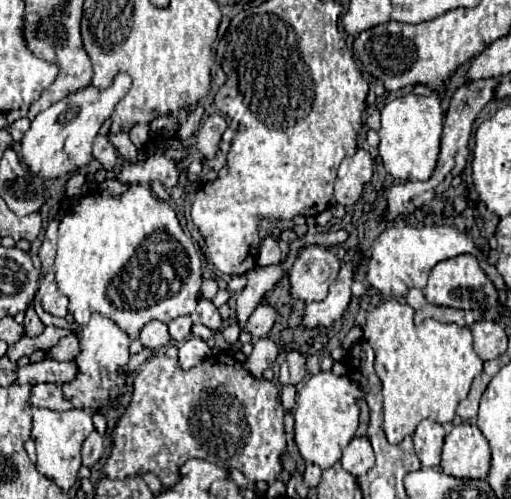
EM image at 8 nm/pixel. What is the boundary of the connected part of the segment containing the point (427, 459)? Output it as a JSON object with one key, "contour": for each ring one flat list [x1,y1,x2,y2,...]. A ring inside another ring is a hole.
{"contour":[[423,419,415,433,413,433,413,441,415,441,415,451,417,457,421,459,421,465,425,467,439,467,441,461,441,447,443,447,443,439,445,439,447,431,441,423,431,421,431,419]]}

